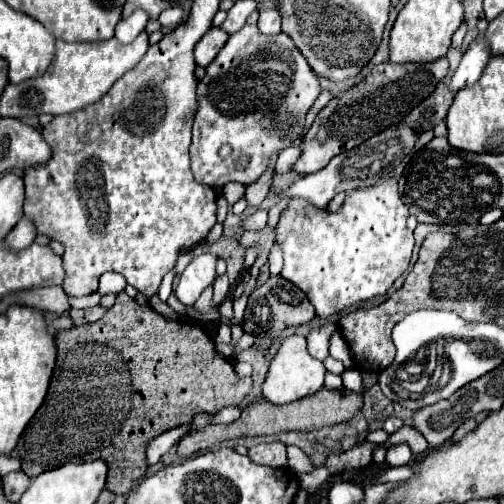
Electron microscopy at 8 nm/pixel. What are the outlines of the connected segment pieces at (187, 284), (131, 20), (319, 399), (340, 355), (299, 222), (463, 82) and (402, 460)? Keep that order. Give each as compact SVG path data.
M200 254L196 256L186 270L180 276L180 282L174 290L176 298L186 304L192 306L198 296L214 282L214 266L216 266L216 256L214 254Z
M134 12L132 16L120 20L116 26L116 40L122 44L130 44L146 28L146 22L148 16L144 16L144 12Z
M324 388L324 392L316 392L316 396L308 396L308 400L298 400L298 402L284 404L284 406L274 406L268 400L260 400L260 402L254 402L248 408L244 408L242 416L232 424L226 424L226 426L214 424L204 430L186 434L178 442L178 456L190 458L192 454L196 454L200 450L214 448L216 444L220 444L224 440L234 440L240 436L248 438L248 436L268 436L268 434L282 434L282 432L296 432L296 430L298 432L320 430L324 426L348 422L360 408L362 408L362 394L354 394L348 390L328 390L328 388Z
M334 332L330 336L330 356L340 360L346 368L354 368L354 360L352 360L352 354L350 354L350 348L348 344L344 342L344 338L340 336L340 332Z
M388 178L378 186L350 192L338 212L312 208L312 204L304 204L304 200L290 200L288 210L280 216L276 226L276 242L282 246L284 254L284 268L280 276L296 284L308 296L320 318L330 318L332 314L340 314L350 306L384 296L410 264L414 236L406 228L408 216L410 212L398 194L396 178Z
M474 40L466 54L462 56L460 60L460 66L454 70L450 82L448 82L448 88L452 92L458 92L462 90L464 86L472 86L478 82L478 78L482 76L482 70L484 66L488 64L490 60L490 52L488 52L488 46L484 44L484 40Z
M398 444L387 450L386 463L390 467L404 466L412 460L410 456L412 456L412 452L410 452L408 444Z

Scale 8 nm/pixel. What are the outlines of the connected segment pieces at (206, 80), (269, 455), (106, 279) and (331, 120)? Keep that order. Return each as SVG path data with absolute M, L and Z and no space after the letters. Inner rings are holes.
M246 24L240 32L232 34L220 54L206 68L206 76L198 82L198 110L192 128L190 162L192 174L200 184L222 188L228 182L240 182L244 186L258 180L266 170L268 158L274 150L290 146L290 142L302 132L304 116L312 108L320 94L318 76L312 72L300 50L286 34L266 36L254 24ZM238 154L248 154L250 164L246 170L236 168L234 160Z
M282 442L252 446L252 448L248 448L248 456L256 464L266 464L266 466L274 466L274 468L284 468L288 464L286 446Z
M106 272L100 276L100 288L98 288L98 294L104 296L104 294L120 294L124 288L126 288L126 278L122 274L116 274L116 272Z
M438 58L426 64L392 64L384 62L372 68L364 82L332 98L326 108L316 116L314 124L302 140L302 154L294 164L294 172L312 174L322 170L336 154L360 146L370 136L398 124L412 108L428 98L440 80L448 76L448 58Z

